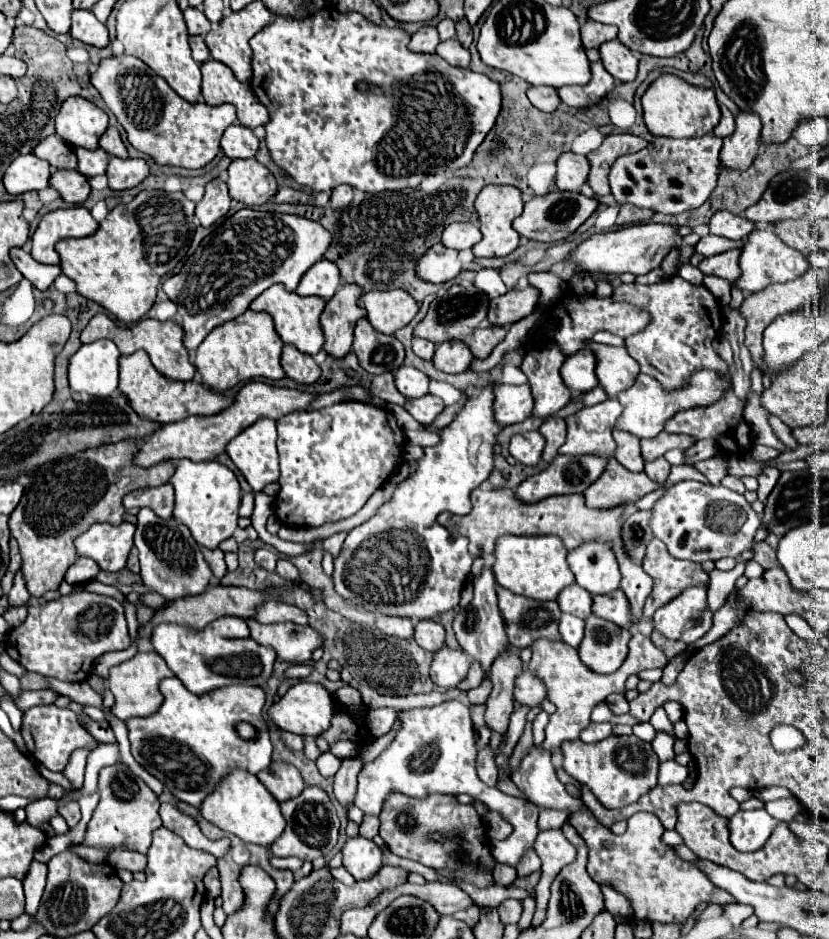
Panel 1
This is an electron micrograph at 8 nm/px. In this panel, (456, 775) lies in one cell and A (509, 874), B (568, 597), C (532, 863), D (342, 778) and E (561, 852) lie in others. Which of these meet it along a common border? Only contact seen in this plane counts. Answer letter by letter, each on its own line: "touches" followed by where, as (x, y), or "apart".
A: touches (505, 864)
B: apart
C: touches (521, 855)
D: touches (356, 783)
E: touches (535, 839)

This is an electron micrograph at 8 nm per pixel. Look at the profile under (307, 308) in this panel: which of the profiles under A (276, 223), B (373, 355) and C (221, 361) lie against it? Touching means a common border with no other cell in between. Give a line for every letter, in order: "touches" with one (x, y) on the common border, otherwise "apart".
A: touches (287, 291)
B: apart
C: touches (272, 323)

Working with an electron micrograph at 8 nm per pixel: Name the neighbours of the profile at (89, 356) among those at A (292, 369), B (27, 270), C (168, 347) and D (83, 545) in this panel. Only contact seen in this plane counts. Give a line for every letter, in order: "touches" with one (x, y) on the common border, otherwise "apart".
A: apart
B: apart
C: touches (109, 340)
D: apart

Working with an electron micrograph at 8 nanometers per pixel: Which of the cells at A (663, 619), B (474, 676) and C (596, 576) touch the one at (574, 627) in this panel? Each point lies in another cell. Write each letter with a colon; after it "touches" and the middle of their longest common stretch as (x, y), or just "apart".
A: apart
B: apart
C: apart

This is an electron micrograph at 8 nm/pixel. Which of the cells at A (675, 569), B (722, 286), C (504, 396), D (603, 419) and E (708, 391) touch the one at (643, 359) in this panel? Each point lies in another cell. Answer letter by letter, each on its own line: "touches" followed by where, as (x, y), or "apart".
A: apart
B: touches (713, 295)
C: apart
D: apart
E: touches (685, 381)

